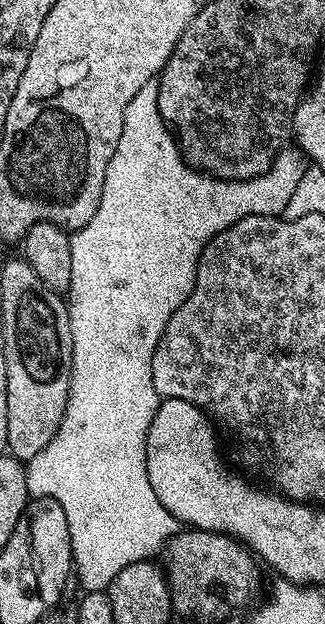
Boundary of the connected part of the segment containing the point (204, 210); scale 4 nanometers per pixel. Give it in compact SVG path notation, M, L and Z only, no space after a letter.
M151 84L140 88L134 99L128 104L124 112L124 132L120 136L120 144L116 144L116 152L112 152L112 160L108 164L108 172L104 176L104 192L100 196L100 208L96 208L96 216L84 224L80 232L82 238L82 250L80 246L80 277L73 287L68 298L70 311L70 331L72 332L72 372L70 373L70 391L68 392L68 404L66 415L52 440L48 440L48 448L44 452L36 452L26 463L26 479L28 480L28 492L31 499L52 498L60 508L64 508L64 516L68 516L68 536L70 537L70 556L72 570L78 574L78 582L85 592L109 591L112 580L121 570L128 568L128 564L144 562L155 557L154 553L161 551L166 543L178 533L180 523L177 518L156 500L156 492L152 492L152 484L148 480L148 468L146 467L146 437L148 428L152 424L152 416L156 416L156 408L160 401L156 388L152 384L152 356L156 352L156 344L162 342L162 333L172 320L176 308L188 300L188 296L194 287L196 280L196 268L204 248L216 234L224 232L232 224L244 220L253 214L276 218L282 215L284 208L288 208L288 199L294 193L294 189L300 184L308 165L305 152L297 144L287 144L282 151L274 157L274 162L265 174L259 174L257 178L245 178L244 180L232 180L231 178L216 178L201 170L195 170L189 162L185 161L178 143L165 120L160 116L158 107L158 87Z

